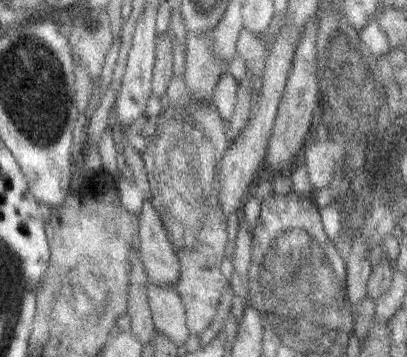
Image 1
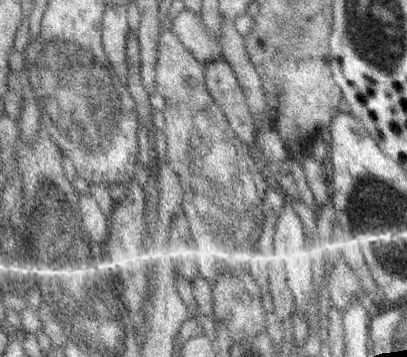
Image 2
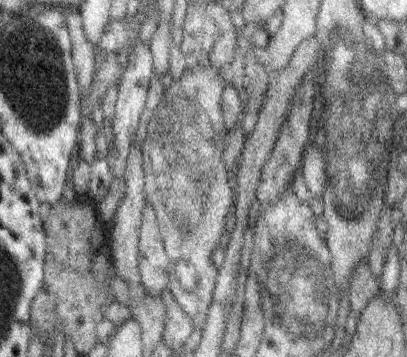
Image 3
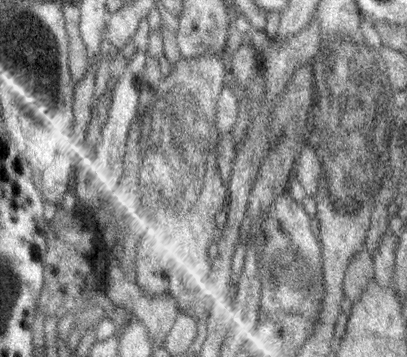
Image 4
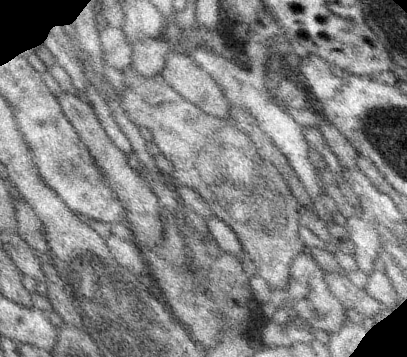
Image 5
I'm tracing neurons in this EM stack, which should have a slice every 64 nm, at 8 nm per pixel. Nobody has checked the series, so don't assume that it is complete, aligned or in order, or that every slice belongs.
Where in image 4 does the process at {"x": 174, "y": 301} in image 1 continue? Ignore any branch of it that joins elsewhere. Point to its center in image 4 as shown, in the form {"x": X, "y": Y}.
{"x": 179, "y": 340}

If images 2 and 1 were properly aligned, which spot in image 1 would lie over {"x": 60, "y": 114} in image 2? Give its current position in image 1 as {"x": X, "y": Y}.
{"x": 321, "y": 276}

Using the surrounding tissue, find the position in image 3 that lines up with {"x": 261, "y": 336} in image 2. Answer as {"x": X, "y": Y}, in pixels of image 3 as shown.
{"x": 192, "y": 12}

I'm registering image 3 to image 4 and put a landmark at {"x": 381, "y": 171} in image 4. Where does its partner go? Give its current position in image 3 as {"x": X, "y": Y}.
{"x": 385, "y": 174}

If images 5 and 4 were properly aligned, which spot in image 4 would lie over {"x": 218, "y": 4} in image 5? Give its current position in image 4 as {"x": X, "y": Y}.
{"x": 77, "y": 298}

